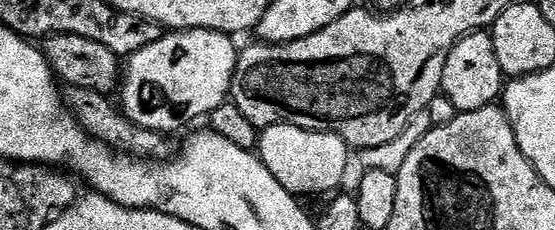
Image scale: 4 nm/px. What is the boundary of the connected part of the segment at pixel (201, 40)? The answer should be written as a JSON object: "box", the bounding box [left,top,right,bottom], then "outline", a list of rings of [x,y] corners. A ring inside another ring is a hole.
{"box":[120,28,240,134],"outline":[[[183,28],[167,31],[150,46],[132,54],[124,64],[124,75],[120,80],[120,111],[138,128],[147,128],[153,132],[171,134],[178,132],[185,124],[193,120],[209,117],[216,106],[227,103],[230,94],[230,83],[236,70],[240,51],[229,35],[216,30],[203,28]]]}

